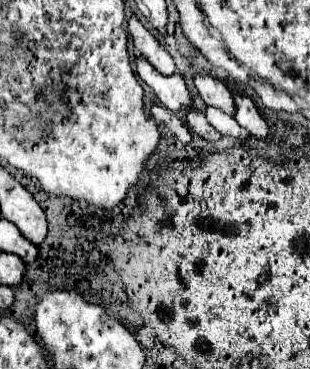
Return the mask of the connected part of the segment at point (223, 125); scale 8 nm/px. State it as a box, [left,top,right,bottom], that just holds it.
[205,108,249,140]

